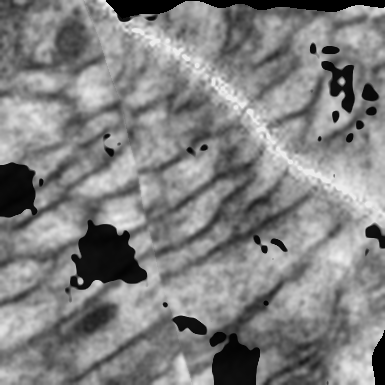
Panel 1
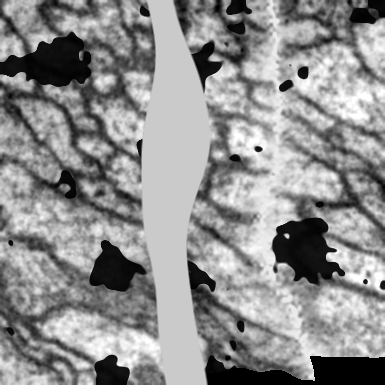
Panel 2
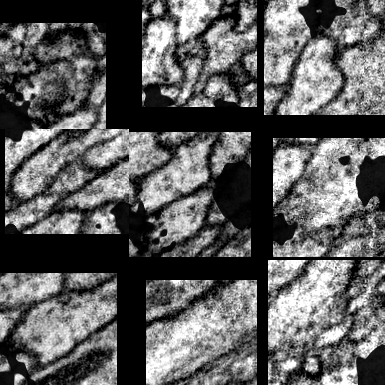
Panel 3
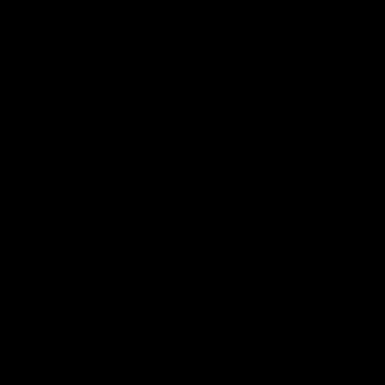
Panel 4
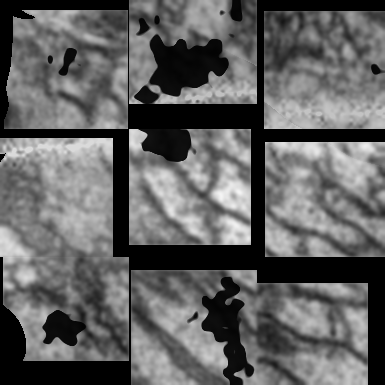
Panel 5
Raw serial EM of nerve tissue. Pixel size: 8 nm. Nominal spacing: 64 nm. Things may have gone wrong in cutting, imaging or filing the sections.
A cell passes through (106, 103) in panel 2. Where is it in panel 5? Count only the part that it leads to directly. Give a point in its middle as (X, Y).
(234, 192)

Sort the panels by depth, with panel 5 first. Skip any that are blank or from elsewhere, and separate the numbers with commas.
5, 3, 1, 2

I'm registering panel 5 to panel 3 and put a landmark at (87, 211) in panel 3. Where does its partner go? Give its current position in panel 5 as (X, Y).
(325, 299)

